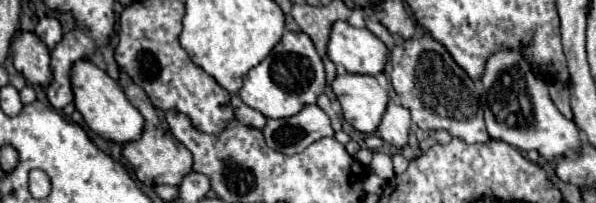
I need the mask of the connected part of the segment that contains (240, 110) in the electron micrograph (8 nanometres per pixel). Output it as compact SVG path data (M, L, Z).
M232 94L232 108L234 108L234 116L246 124L246 126L254 126L254 128L264 128L266 124L266 118L258 112L258 110L252 110L250 106L246 106L236 94Z

